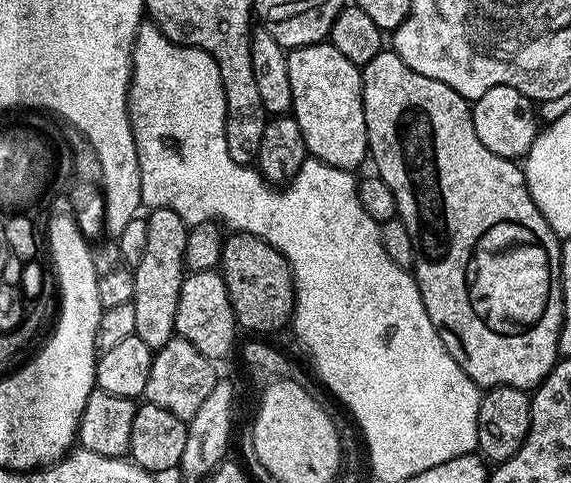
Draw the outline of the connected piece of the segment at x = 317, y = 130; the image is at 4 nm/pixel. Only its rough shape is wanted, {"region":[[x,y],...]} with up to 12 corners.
{"region":[[330,43],[287,54],[308,154],[368,160],[363,74]]}

